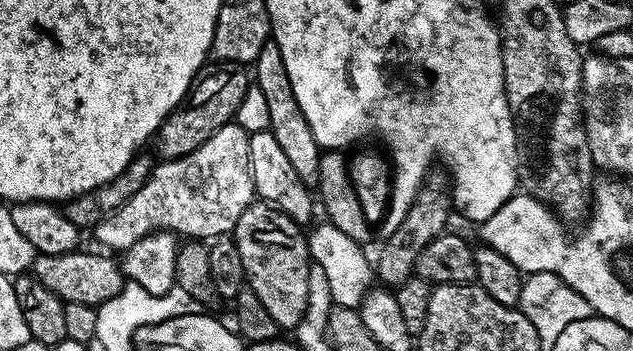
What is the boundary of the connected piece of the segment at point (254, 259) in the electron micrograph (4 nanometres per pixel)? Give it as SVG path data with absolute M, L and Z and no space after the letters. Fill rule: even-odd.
M254 201L238 217L234 242L238 257L242 257L247 290L258 293L258 301L281 329L296 328L302 313L306 313L310 269L314 265L309 258L305 228L269 203Z

